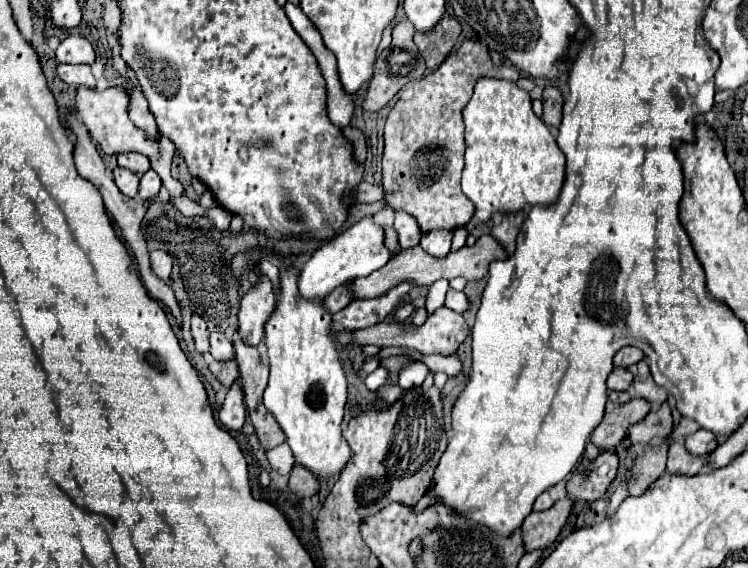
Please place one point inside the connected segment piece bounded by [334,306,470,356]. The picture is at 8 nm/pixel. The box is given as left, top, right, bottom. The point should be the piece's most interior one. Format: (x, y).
(445, 330)

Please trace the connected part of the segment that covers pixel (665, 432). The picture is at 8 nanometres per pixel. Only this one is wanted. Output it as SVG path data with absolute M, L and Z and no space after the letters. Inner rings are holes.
M666 402L660 408L650 410L650 414L642 422L630 426L628 430L628 436L638 454L649 447L653 440L668 438L670 434L672 434L672 414Z

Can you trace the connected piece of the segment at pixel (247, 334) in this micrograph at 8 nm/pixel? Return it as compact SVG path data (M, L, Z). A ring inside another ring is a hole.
M268 276L242 296L238 310L238 334L248 346L258 346L264 336L264 324L276 310L276 294Z

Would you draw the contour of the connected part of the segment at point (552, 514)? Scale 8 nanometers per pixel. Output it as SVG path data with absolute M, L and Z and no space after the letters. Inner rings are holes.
M562 498L556 500L556 504L544 512L528 514L526 522L522 524L524 550L526 552L544 550L550 544L554 544L558 534L568 522L572 508L574 508L574 498Z

